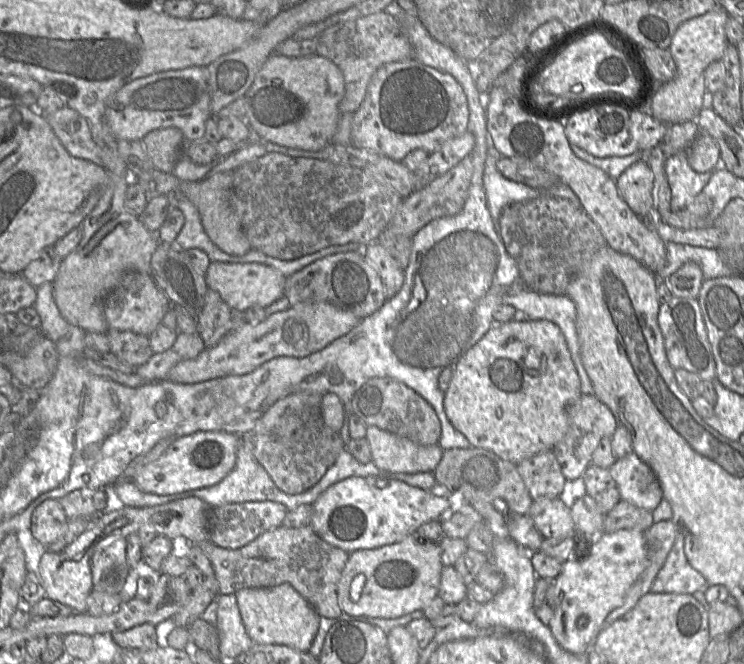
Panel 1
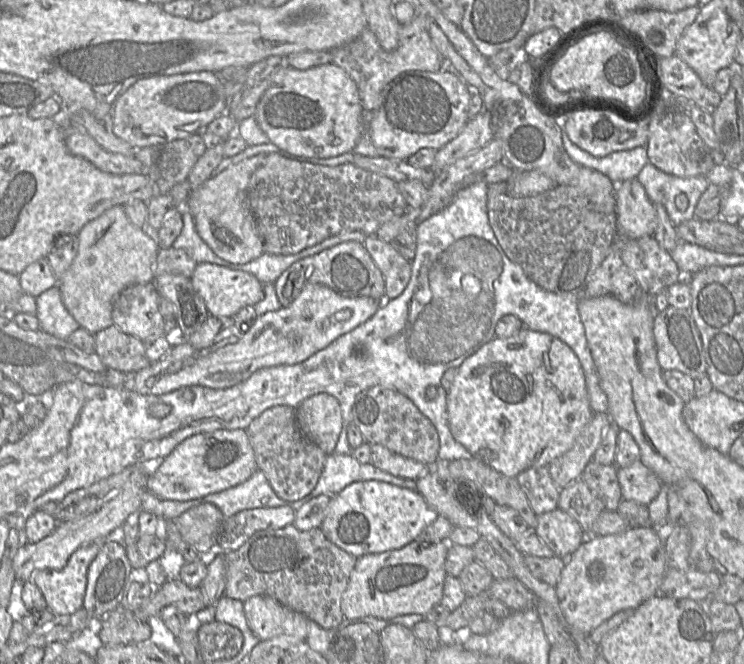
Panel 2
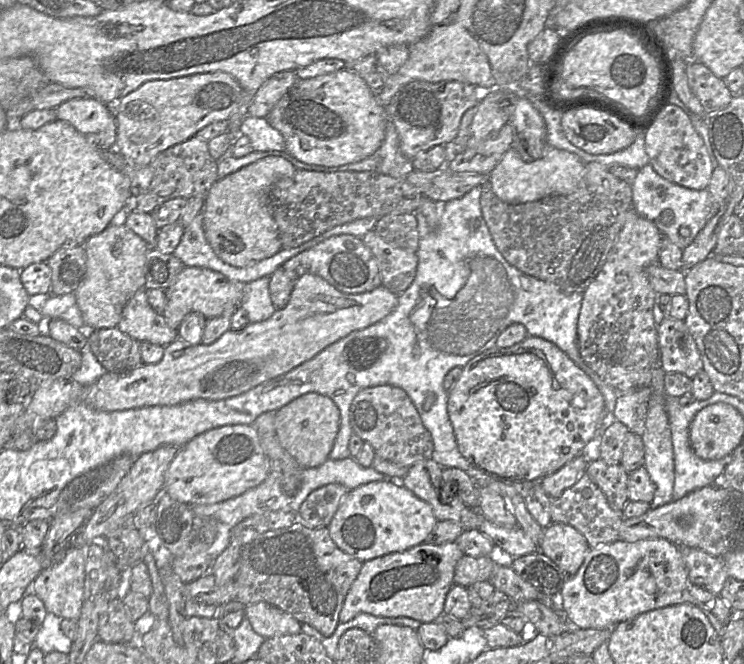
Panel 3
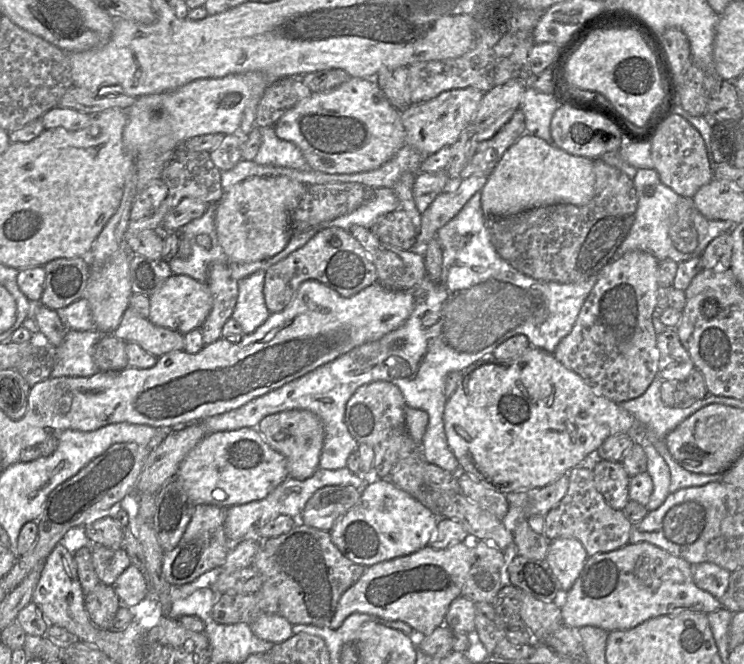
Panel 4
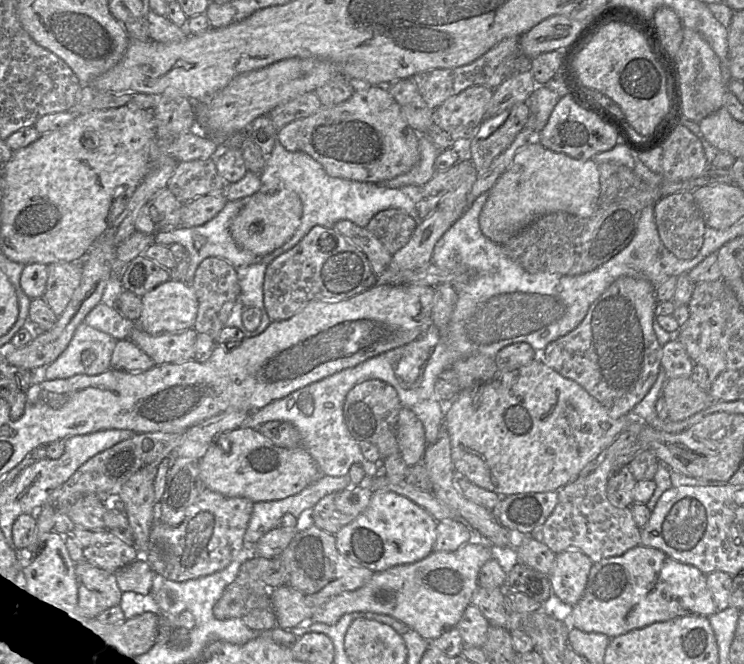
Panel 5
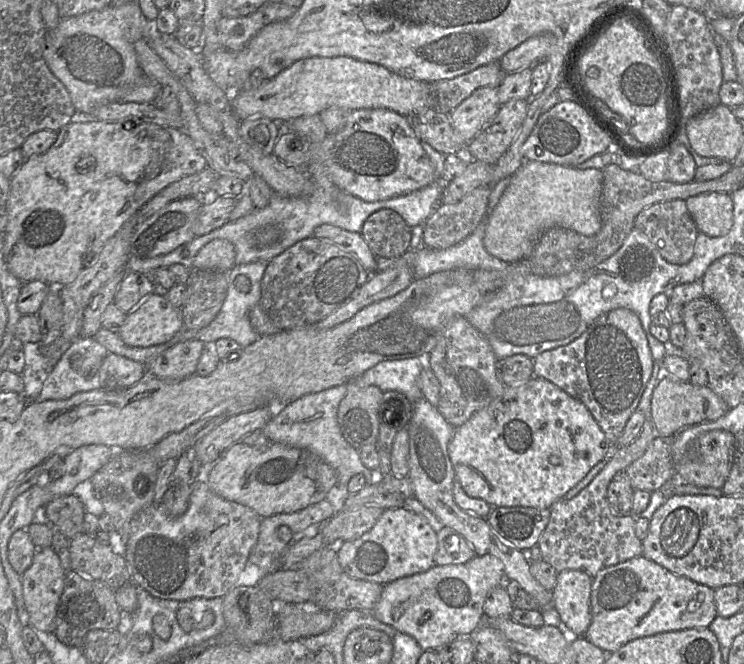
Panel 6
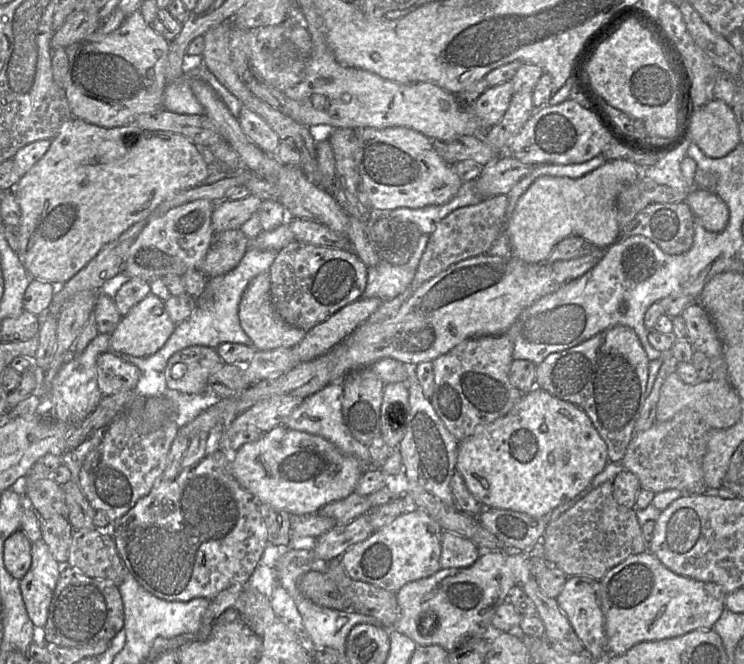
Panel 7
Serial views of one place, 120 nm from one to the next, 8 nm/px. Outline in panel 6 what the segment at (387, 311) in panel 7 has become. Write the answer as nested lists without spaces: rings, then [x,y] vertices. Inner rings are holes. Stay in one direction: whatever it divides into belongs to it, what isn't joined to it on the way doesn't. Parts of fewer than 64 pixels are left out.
[[[493,185],[480,186],[456,203],[441,203],[424,223],[423,246],[441,250],[465,240],[485,221]]]

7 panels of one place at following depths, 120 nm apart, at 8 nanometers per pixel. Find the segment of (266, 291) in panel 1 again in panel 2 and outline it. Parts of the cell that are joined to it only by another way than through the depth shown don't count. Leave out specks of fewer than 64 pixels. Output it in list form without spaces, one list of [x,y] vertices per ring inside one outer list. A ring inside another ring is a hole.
[[[198,263],[190,277],[193,288],[202,297],[209,314],[230,321],[243,307],[254,306],[264,298],[263,283],[250,273],[212,263]]]

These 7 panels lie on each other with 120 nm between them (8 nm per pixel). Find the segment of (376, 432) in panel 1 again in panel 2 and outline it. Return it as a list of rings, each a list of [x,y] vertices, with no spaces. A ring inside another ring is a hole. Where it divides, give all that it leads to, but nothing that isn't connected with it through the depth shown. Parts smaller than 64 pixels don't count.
[[[370,444],[371,463],[382,471],[396,477],[417,480],[428,470],[428,466],[398,455],[380,444]]]

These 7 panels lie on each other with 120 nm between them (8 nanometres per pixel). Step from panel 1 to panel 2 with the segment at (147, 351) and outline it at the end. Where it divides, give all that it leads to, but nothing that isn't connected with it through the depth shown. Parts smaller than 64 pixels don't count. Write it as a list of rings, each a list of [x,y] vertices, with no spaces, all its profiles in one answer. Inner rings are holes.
[[[114,324],[94,334],[94,338],[95,353],[106,368],[134,374],[151,364],[144,341],[121,331]]]

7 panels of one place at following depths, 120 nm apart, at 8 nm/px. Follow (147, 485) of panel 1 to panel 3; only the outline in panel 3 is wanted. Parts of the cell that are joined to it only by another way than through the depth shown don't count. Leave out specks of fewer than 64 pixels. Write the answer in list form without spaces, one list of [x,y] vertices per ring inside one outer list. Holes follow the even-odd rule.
[[[226,425],[199,434],[178,450],[165,472],[162,490],[189,505],[213,504],[259,485],[269,474],[270,462],[253,425]]]

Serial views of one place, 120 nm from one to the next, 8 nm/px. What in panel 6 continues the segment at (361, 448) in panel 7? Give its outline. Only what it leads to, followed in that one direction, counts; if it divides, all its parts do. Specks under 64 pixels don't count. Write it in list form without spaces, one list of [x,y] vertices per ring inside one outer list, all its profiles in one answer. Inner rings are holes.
[[[346,384],[309,393],[286,404],[285,408],[263,427],[270,442],[304,447],[318,454],[336,472],[338,482],[347,486],[350,478],[363,474],[368,481],[376,481],[376,472],[367,468],[360,459],[360,447],[350,442],[343,434],[338,422],[338,407],[346,394]]]

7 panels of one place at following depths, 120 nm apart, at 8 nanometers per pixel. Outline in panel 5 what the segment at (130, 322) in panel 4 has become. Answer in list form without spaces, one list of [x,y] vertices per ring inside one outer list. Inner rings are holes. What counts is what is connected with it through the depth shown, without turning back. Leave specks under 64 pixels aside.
[[[134,322],[128,339],[146,353],[155,365],[193,360],[198,333],[194,328],[150,335]]]

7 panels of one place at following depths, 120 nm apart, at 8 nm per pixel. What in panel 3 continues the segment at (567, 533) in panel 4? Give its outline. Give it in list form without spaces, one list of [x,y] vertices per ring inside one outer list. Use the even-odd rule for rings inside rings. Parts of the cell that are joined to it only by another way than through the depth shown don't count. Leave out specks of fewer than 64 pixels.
[[[586,473],[582,474],[558,499],[552,501],[550,514],[552,523],[569,525],[579,531],[591,549],[618,541],[619,528],[624,520],[622,511],[610,508],[603,492]]]

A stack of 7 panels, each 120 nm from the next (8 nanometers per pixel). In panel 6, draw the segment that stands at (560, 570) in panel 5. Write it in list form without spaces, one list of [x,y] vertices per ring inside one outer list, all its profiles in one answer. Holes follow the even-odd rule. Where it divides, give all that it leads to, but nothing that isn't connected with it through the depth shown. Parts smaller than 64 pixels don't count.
[[[583,570],[558,573],[552,591],[553,607],[574,636],[584,636],[591,622],[590,596],[593,577]]]

